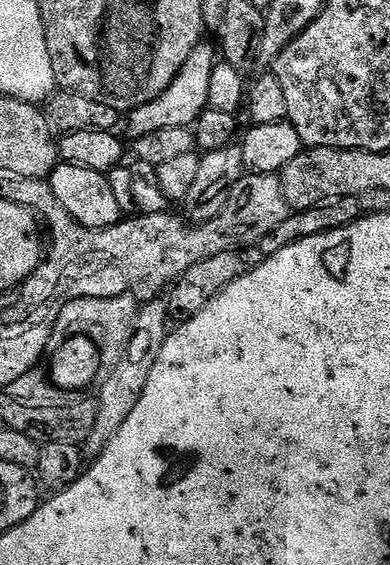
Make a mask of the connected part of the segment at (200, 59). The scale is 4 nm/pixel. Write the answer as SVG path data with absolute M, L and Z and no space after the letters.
M201 42L185 58L185 66L177 70L173 82L153 98L153 102L145 102L145 106L132 108L125 116L125 128L131 135L132 141L140 140L145 134L153 134L156 130L166 130L181 126L182 128L191 128L198 122L203 111L206 110L209 102L209 81L213 75L213 66L217 62L217 48L214 43Z

